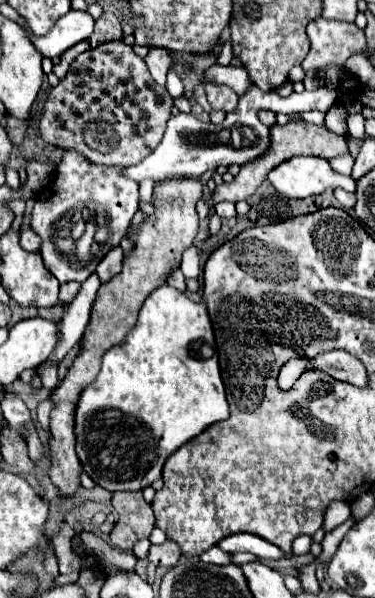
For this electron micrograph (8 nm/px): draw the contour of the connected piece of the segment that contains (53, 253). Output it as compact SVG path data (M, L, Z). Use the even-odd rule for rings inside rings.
M69 149L67 153L63 153L63 159L57 167L57 177L55 181L37 197L37 203L33 207L33 213L31 213L31 229L43 239L43 245L41 245L41 257L45 261L45 267L53 273L55 269L55 277L59 279L59 283L67 283L67 281L85 281L89 277L89 271L95 273L95 267L97 263L103 259L103 255L117 247L121 243L121 239L125 237L127 229L129 229L129 223L133 219L133 215L137 213L139 209L139 183L125 177L123 175L123 169L119 165L101 165L101 163L93 163L89 161L87 157L83 157L83 153L75 151L75 149ZM83 205L101 205L101 209L109 215L109 241L99 245L99 251L97 253L91 253L85 261L79 261L77 257L77 251L75 247L69 249L67 253L61 249L61 235L67 235L63 233L65 229L61 227L61 219L63 217L69 217L77 211L81 211Z

